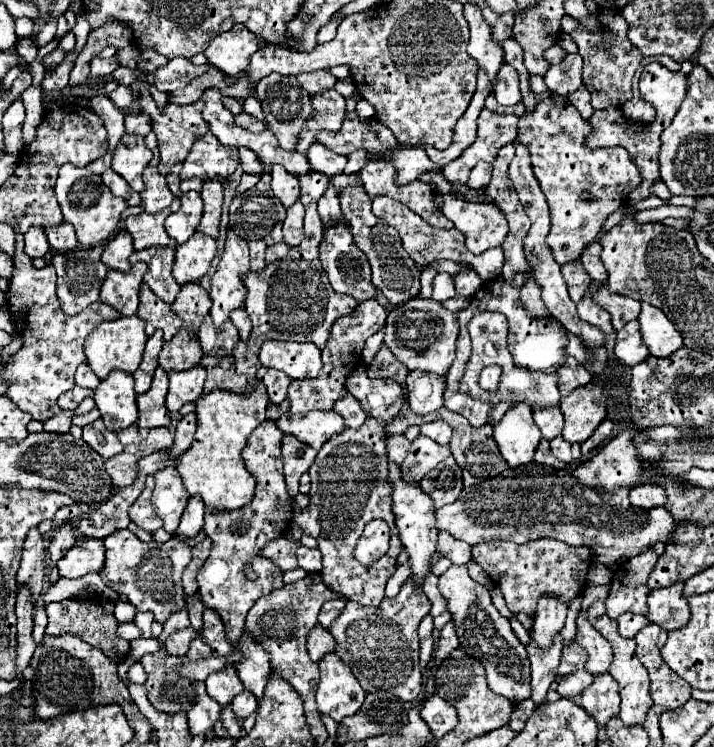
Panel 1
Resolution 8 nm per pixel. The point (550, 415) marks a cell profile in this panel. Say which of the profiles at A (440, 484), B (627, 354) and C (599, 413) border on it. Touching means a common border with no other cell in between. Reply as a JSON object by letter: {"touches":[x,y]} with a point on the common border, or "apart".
{"A":"apart","B":"apart","C":{"touches":[563,419]}}

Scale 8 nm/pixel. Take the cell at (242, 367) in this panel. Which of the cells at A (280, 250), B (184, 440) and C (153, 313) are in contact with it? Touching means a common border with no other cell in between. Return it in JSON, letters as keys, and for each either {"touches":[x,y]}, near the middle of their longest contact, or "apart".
{"A":{"touches":[279,258]},"B":"apart","C":"apart"}

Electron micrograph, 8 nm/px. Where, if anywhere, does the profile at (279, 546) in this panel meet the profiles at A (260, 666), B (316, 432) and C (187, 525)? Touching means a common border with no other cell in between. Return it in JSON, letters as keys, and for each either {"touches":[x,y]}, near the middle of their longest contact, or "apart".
{"A":{"touches":[270,558]},"B":"apart","C":"apart"}

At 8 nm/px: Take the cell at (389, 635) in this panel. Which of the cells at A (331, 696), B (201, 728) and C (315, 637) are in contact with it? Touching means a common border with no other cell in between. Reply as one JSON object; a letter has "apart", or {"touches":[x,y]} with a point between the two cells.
{"A":{"touches":[351,671]},"B":"apart","C":{"touches":[334,639]}}

